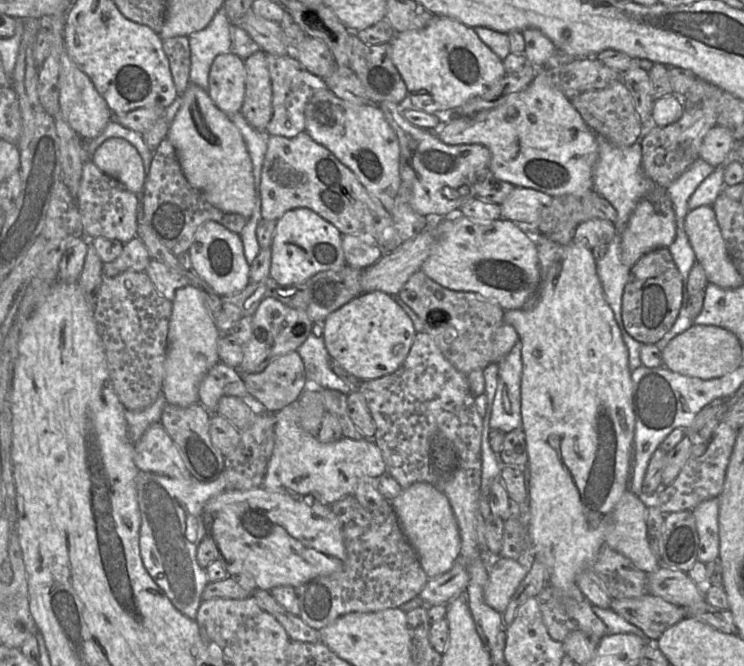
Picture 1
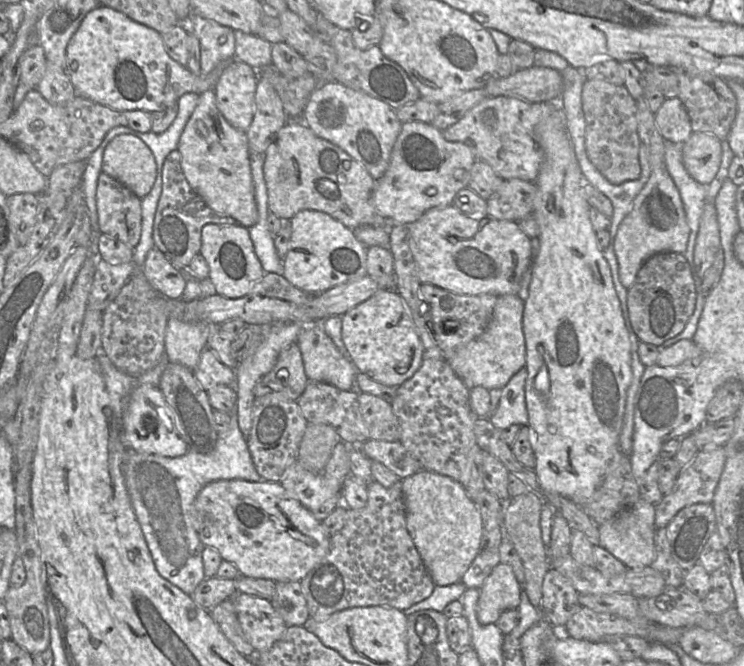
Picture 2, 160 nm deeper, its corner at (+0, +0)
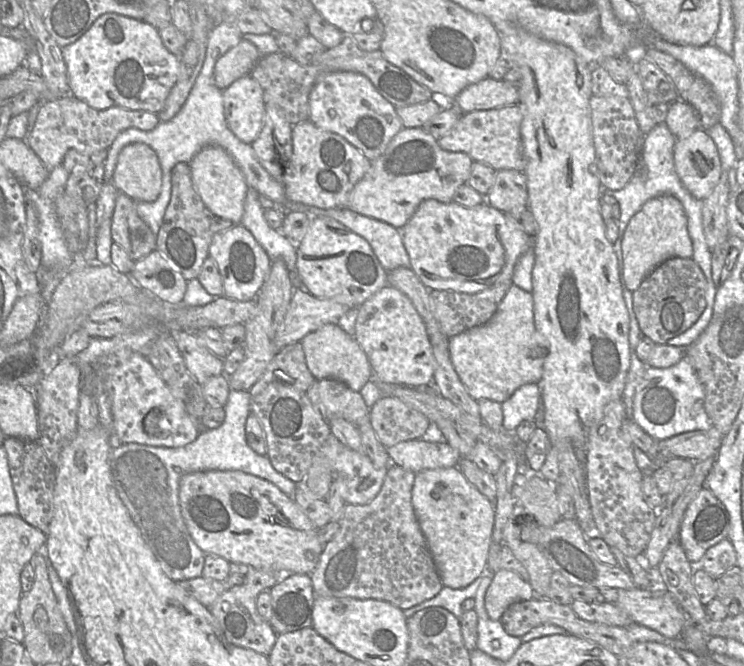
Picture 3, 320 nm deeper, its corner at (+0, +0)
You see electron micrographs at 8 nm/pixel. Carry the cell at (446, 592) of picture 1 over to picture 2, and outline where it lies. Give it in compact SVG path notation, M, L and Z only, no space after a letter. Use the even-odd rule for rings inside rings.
M502 525L484 530L478 553L461 579L467 589L480 589L492 570L500 563L499 548L503 537Z

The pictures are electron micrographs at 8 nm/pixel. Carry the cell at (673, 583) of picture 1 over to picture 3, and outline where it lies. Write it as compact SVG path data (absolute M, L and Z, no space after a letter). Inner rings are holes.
M524 516L520 536L522 541L535 544L548 560L552 570L565 577L570 585L617 589L636 587L632 578L618 565L610 566L599 561L590 549L587 536L576 519L561 519L551 527L544 527L538 524L532 516Z

